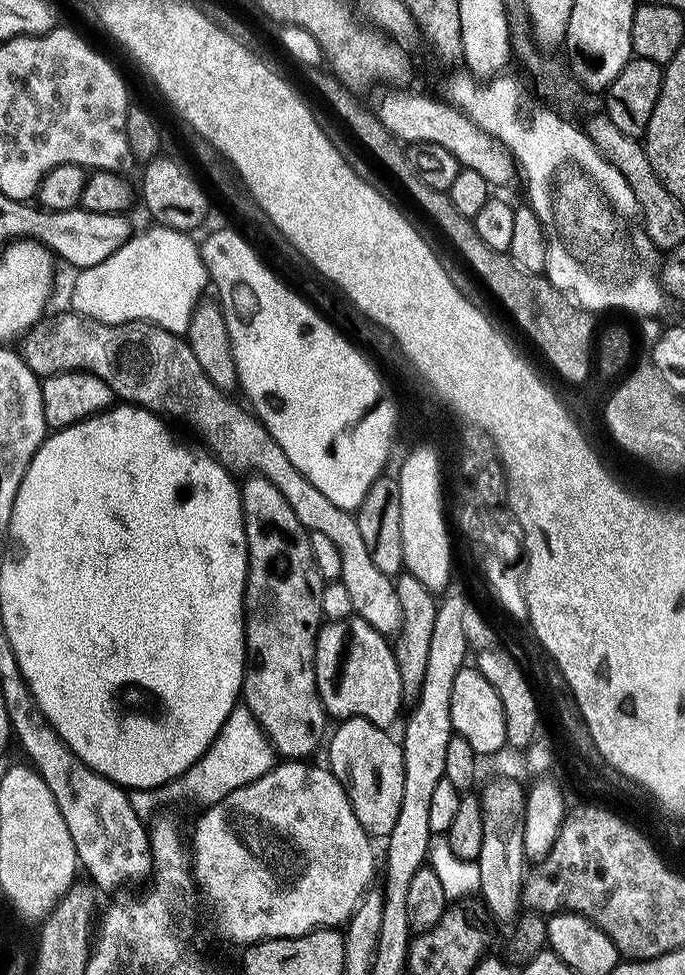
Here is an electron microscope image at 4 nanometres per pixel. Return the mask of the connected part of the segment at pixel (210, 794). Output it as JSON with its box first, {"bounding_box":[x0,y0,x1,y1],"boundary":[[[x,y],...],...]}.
{"bounding_box":[130,706,277,818],"boundary":[[[238,706],[230,714],[230,718],[226,718],[222,730],[214,738],[206,754],[202,754],[202,758],[198,758],[194,766],[185,768],[177,780],[171,780],[160,788],[133,791],[130,796],[132,806],[137,815],[148,818],[160,810],[155,808],[160,808],[163,804],[172,804],[175,800],[197,800],[200,806],[216,804],[234,790],[262,778],[262,774],[272,769],[277,760],[272,743],[260,728],[260,723],[256,721],[254,714],[250,714],[248,708]]]}

